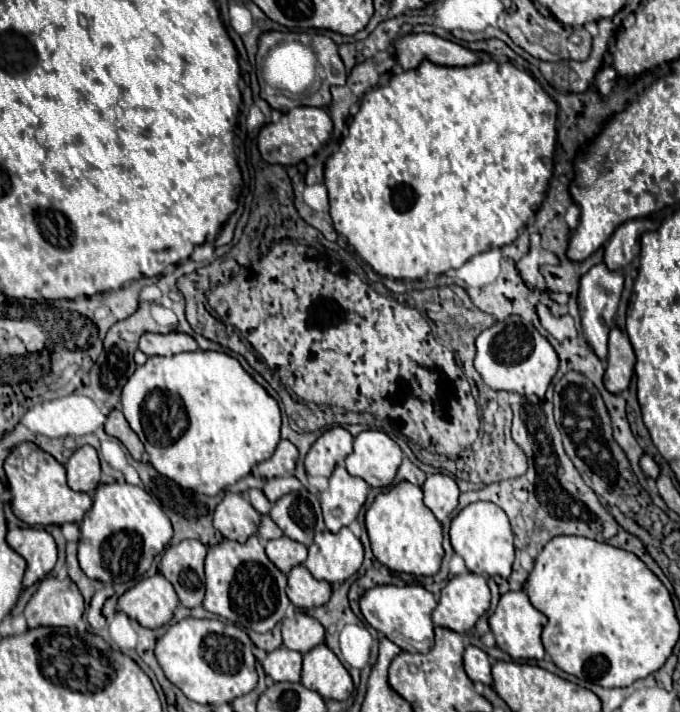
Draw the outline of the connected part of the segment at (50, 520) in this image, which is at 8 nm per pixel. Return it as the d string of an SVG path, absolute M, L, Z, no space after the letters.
M19 443L11 449L5 459L5 475L11 491L13 513L27 525L61 525L79 523L91 507L91 497L87 493L73 491L65 479L65 467L47 451L39 449L35 443Z

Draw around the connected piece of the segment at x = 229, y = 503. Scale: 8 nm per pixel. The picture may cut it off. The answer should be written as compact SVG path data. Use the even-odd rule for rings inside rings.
M225 491L213 511L213 527L217 527L225 539L245 543L247 537L259 529L259 513L243 495Z

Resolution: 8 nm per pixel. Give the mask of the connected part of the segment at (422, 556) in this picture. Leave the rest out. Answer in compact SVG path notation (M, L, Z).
M401 481L379 493L365 513L365 529L373 555L385 567L413 575L435 575L439 571L443 559L443 531L433 511L425 507L419 485Z

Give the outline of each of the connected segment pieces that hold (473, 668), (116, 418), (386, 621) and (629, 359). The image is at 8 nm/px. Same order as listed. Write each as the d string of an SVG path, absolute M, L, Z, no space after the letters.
M465 647L463 653L463 669L467 673L467 677L471 681L481 681L483 685L491 685L493 677L491 677L491 663L487 653L483 653L479 647Z
M113 409L109 415L107 415L107 421L105 421L105 433L111 435L111 437L117 437L131 453L133 459L141 459L143 455L143 443L139 441L137 433L129 427L125 415L117 409Z
M375 585L371 589L367 589L361 599L359 599L359 607L361 613L365 617L365 621L377 629L379 633L383 633L389 641L393 641L399 649L409 651L409 653L429 653L433 647L433 619L431 619L431 611L435 609L437 601L433 597L433 593L429 593L425 587L421 585Z
M617 327L609 333L609 357L607 357L607 371L605 371L605 387L609 393L623 393L633 377L635 367L635 353L633 347L623 331Z

